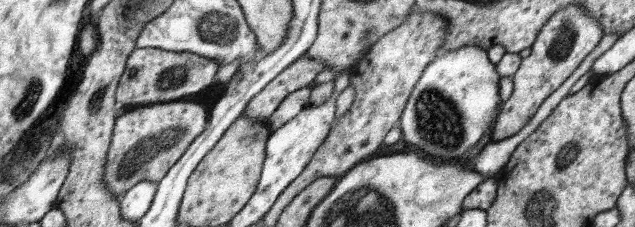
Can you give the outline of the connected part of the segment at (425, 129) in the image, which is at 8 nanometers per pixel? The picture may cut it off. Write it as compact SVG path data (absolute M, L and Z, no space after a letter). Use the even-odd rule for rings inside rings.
M617 33L604 34L593 52L586 56L577 70L542 102L527 124L505 140L493 140L494 124L501 112L499 108L501 85L496 65L488 58L488 50L479 46L463 46L456 50L441 51L434 60L431 60L431 63L427 64L427 68L423 69L423 81L417 81L417 85L413 87L409 95L409 101L398 122L402 138L407 144L417 146L421 152L424 152L423 154L431 154L435 158L444 160L445 158L462 158L465 153L475 147L477 156L474 170L483 176L495 177L503 165L508 163L515 147L539 127L539 124L569 94L577 80L590 71L593 62L612 48L619 37ZM487 131L489 131L489 142L481 146L481 139Z

